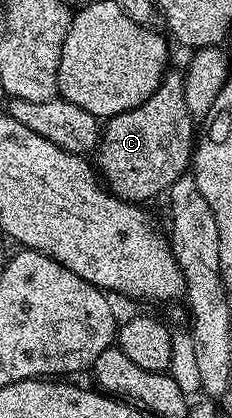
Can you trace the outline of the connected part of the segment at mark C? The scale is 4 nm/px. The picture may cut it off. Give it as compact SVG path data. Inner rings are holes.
M166 73L161 87L146 102L108 119L95 151L95 169L104 185L127 202L145 204L148 198L162 197L190 165L195 148L193 123L184 100L182 75Z

